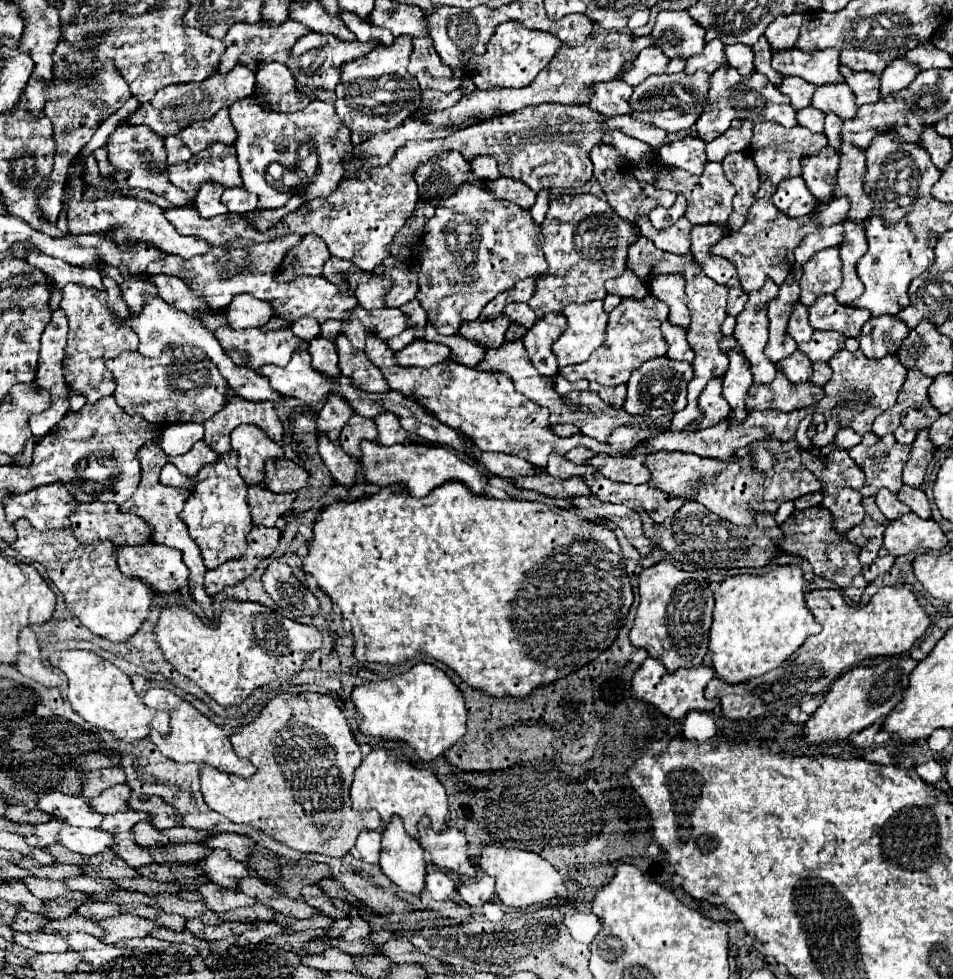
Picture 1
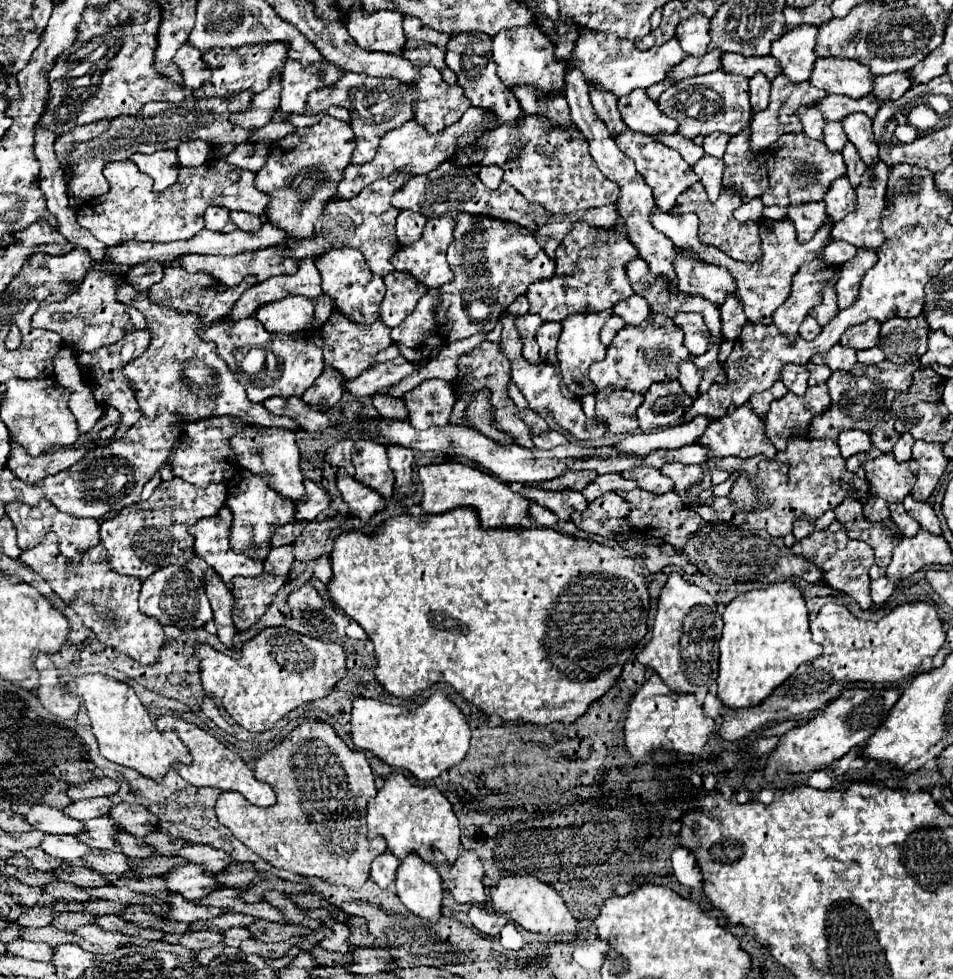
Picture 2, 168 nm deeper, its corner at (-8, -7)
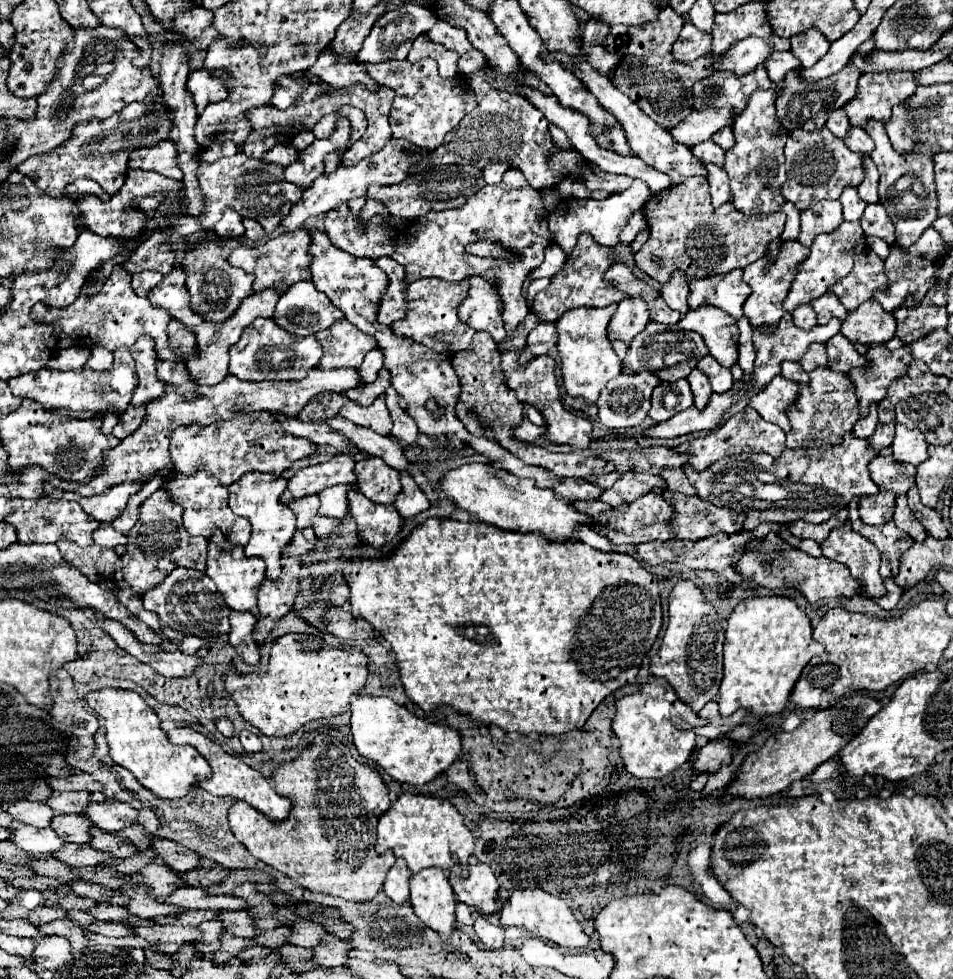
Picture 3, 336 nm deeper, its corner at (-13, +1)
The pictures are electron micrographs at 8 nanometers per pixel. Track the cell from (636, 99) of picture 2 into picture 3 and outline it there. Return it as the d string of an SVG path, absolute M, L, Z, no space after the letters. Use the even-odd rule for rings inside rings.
M706 108L700 112L692 112L678 128L672 128L670 134L674 140L696 146L700 142L710 140L718 130L734 124L734 110L730 108Z

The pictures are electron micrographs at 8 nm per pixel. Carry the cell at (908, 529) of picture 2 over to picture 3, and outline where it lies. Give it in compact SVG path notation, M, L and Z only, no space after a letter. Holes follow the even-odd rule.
M904 494L896 498L896 512L894 512L894 518L892 518L892 520L896 522L898 528L902 528L904 532L908 532L914 542L922 544L922 540L926 540L928 534L926 534L926 530L922 528L922 524L914 518L914 514L910 512Z

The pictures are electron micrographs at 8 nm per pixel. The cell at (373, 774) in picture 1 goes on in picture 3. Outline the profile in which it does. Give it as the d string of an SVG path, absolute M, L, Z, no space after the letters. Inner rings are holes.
M402 794L378 822L376 848L378 852L392 850L396 858L404 858L414 874L432 866L452 870L454 864L460 864L462 876L466 876L468 858L474 850L474 836L464 826L464 816L448 800Z

